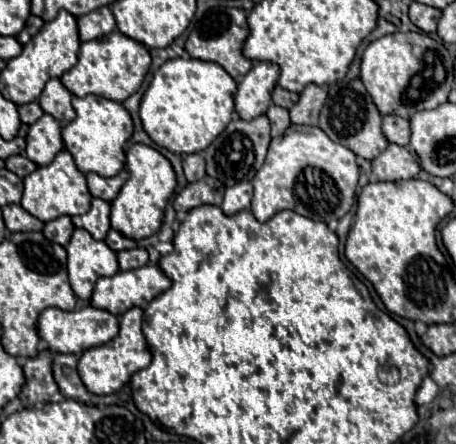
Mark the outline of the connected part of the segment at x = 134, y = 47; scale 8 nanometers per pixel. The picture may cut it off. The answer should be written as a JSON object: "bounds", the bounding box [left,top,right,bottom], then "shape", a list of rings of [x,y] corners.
{"bounds":[62,31,152,101],"shape":[[[112,31],[110,35],[104,37],[104,41],[96,39],[96,41],[82,43],[80,59],[70,71],[66,71],[62,75],[62,83],[76,97],[98,95],[98,97],[106,97],[112,101],[124,101],[132,93],[138,91],[138,87],[142,85],[142,81],[150,69],[150,63],[152,63],[150,53],[140,41],[134,41],[126,35],[122,35],[120,31]]]}

